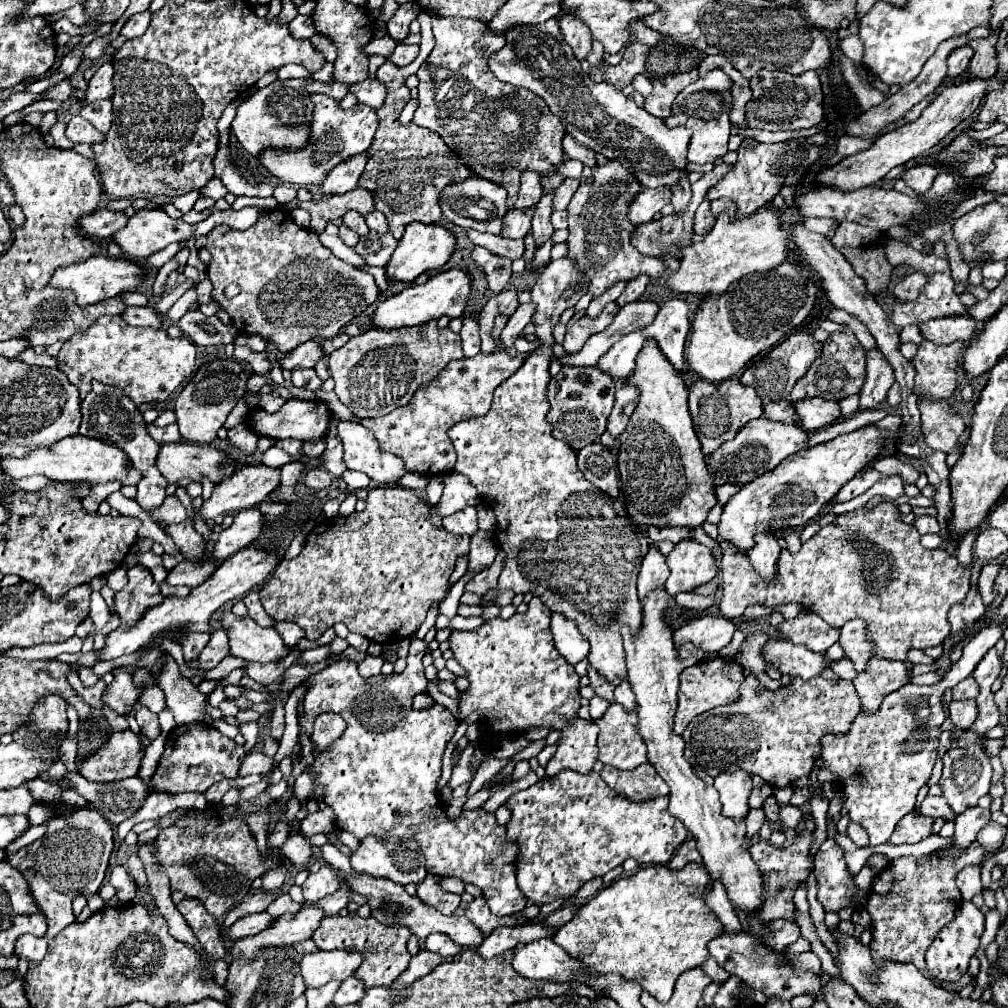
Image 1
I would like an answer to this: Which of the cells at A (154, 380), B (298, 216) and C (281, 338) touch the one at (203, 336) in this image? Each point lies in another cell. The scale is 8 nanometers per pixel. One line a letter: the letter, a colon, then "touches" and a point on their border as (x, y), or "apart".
A: touches (191, 340)
B: apart
C: touches (235, 326)

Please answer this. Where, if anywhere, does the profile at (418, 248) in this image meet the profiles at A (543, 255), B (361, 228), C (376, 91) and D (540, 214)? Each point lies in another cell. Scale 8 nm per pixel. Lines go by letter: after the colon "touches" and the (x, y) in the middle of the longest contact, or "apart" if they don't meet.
A: apart
B: apart
C: apart
D: apart

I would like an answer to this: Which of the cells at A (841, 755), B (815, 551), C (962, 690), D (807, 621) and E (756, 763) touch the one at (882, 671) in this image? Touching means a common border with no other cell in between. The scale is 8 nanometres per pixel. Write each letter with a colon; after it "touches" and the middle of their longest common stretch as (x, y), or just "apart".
A: touches (883, 699)
B: touches (890, 658)
C: apart
D: apart
E: touches (857, 695)

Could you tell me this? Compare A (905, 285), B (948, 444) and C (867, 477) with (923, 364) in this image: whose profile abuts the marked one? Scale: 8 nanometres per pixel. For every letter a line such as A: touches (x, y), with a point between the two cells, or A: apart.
A: apart
B: touches (933, 399)
C: apart

